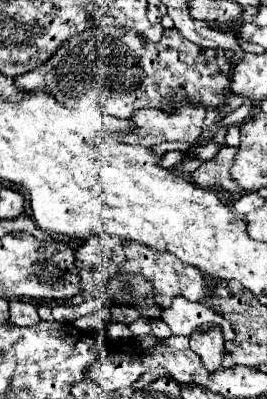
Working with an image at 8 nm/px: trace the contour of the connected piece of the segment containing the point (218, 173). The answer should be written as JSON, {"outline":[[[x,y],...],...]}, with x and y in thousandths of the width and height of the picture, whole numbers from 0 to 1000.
{"outline":[[[865,368],[820,373],[805,398],[753,409],[753,419],[715,434],[715,454],[768,474],[888,474],[888,459],[873,459],[858,439],[880,388],[888,388],[888,373],[865,373]]]}

